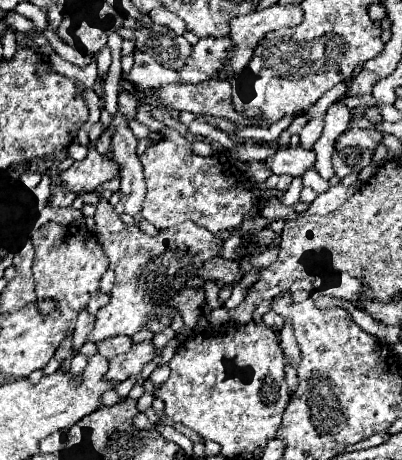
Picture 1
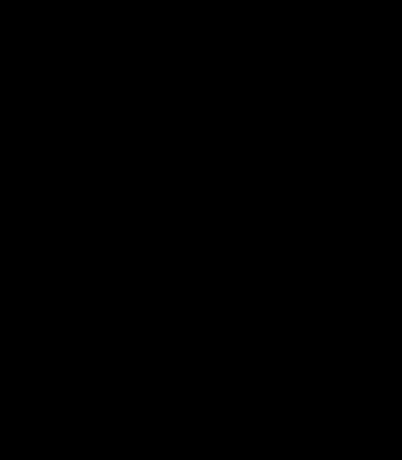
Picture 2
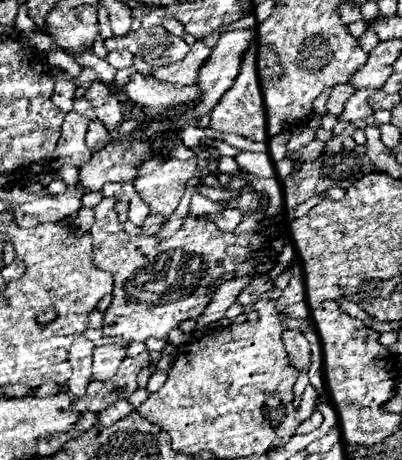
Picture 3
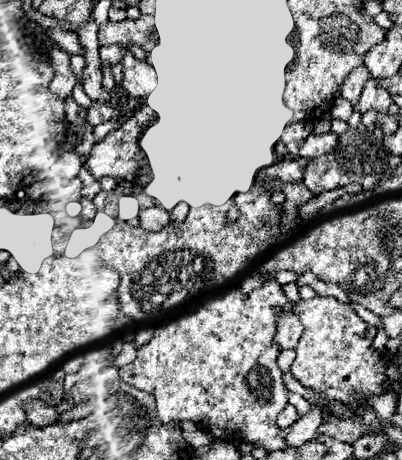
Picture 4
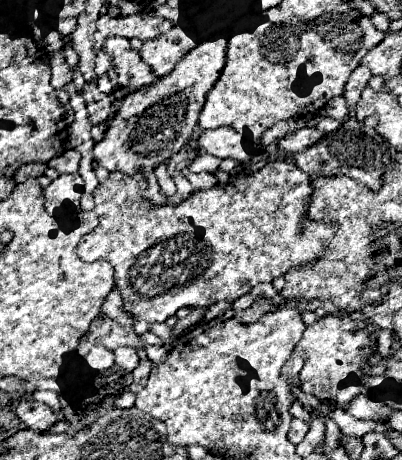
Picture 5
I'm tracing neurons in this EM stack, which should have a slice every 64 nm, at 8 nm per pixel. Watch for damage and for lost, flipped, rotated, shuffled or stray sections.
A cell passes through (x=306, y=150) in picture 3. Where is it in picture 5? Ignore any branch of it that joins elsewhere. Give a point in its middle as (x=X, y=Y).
(x=305, y=137)

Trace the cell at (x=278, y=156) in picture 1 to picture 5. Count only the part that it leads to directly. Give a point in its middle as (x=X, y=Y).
(x=223, y=143)

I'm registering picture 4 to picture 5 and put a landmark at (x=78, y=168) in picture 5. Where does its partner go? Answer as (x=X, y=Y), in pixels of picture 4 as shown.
(x=78, y=171)

